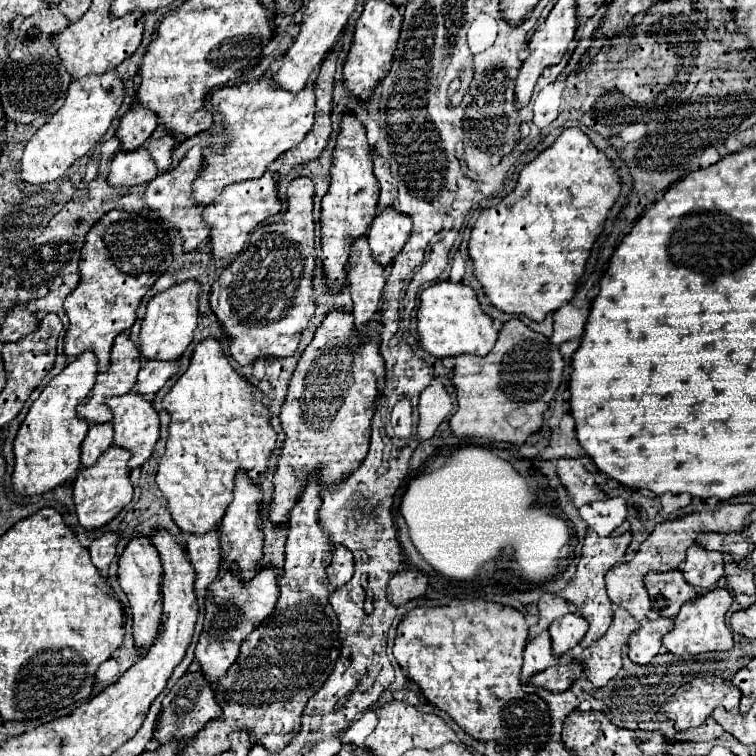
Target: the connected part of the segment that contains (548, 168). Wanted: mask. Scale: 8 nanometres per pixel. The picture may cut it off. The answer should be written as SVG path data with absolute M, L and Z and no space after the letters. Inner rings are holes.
M567 128L567 130L563 130L561 136L559 136L547 150L543 150L533 162L529 162L529 164L521 170L517 188L515 188L507 198L503 198L497 206L491 206L491 208L483 210L481 216L479 216L479 220L475 222L475 226L473 226L473 230L471 230L469 258L471 258L471 262L473 262L473 274L475 274L475 278L481 282L481 286L483 286L485 296L489 298L489 302L491 302L495 308L499 308L501 312L523 314L523 316L527 316L527 318L531 318L531 320L535 320L535 322L543 322L549 312L555 312L555 310L559 310L561 306L565 306L565 304L573 298L573 294L575 294L575 284L577 284L577 280L581 278L581 274L583 274L583 270L585 270L585 262L587 262L587 258L589 258L589 250L591 250L595 238L601 234L605 216L607 216L609 208L613 206L613 202L617 200L619 190L621 190L621 180L619 180L617 170L613 168L613 162L611 162L603 152L599 152L599 150L591 144L591 140L589 140L579 128Z

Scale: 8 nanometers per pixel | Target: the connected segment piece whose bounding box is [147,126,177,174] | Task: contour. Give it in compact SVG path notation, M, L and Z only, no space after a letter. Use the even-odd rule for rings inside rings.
M159 126L159 128L151 134L149 146L147 146L147 152L149 152L149 156L153 158L153 162L157 164L159 174L163 174L163 172L169 170L169 166L171 166L171 150L173 150L175 144L177 144L171 136L161 134L161 132L163 132L163 130L161 130L161 126Z

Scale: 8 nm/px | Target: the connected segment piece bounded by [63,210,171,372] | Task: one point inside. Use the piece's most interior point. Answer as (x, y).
(123, 254)

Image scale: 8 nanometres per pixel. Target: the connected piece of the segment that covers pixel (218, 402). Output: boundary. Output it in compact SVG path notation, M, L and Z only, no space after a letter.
M205 338L197 344L191 354L189 368L173 384L173 388L163 398L163 408L169 412L169 438L165 454L159 462L157 486L167 498L167 508L171 518L183 532L203 534L219 526L231 498L233 498L233 478L239 468L259 482L259 476L267 470L267 458L275 448L275 430L269 426L269 410L263 404L265 394L259 386L253 386L243 374L239 374L223 354L223 346L217 338Z

